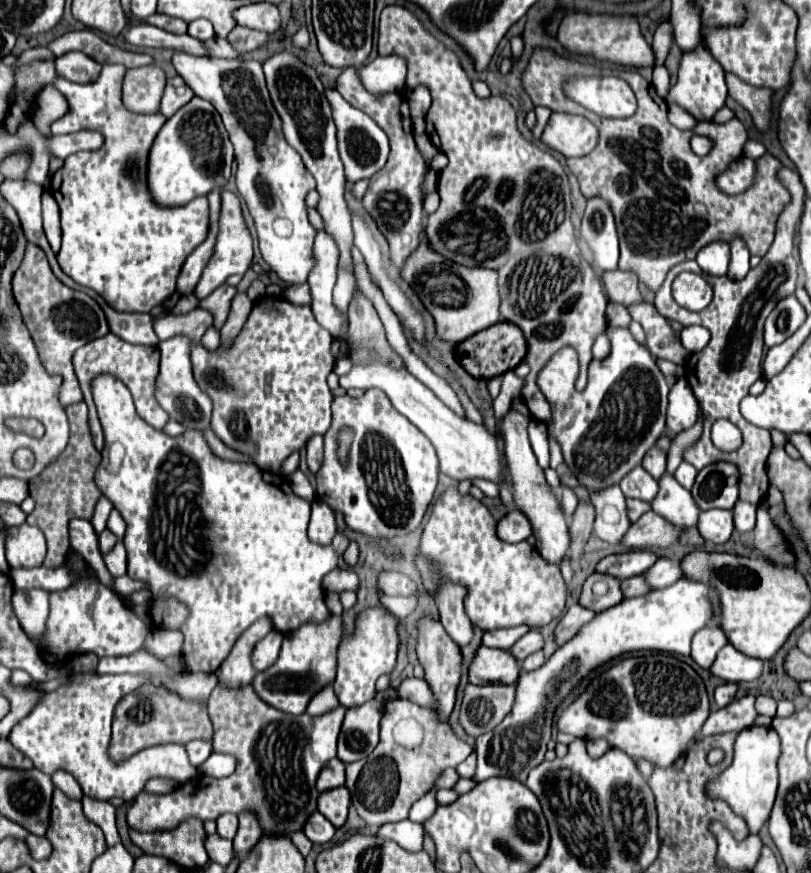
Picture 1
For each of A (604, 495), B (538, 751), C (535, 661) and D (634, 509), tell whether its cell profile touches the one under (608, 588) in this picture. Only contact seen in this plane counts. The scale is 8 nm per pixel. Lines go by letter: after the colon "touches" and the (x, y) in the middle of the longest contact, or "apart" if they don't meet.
A: apart
B: touches (611, 606)
C: apart
D: apart

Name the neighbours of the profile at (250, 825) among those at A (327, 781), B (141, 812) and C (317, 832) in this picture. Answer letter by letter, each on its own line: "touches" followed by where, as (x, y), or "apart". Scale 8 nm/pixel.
A: apart
B: touches (255, 817)
C: apart

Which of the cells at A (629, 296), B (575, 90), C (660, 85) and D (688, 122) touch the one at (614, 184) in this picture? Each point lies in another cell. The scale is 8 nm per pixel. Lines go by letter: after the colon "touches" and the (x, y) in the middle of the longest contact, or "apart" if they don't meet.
A: touches (634, 272)
B: touches (592, 111)
C: touches (655, 91)
D: touches (683, 129)

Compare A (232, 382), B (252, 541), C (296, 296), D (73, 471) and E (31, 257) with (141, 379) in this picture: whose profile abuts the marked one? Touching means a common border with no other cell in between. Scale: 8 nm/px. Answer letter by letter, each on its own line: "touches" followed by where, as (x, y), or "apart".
A: apart
B: touches (131, 397)
C: apart
D: touches (90, 427)
E: touches (73, 364)

